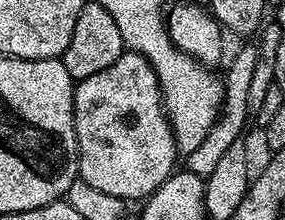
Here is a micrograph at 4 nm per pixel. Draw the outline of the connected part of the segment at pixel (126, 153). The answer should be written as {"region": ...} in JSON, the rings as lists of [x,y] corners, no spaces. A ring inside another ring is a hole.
{"region":[[[125,52],[109,68],[77,83],[75,139],[79,145],[79,178],[100,192],[109,192],[109,196],[146,200],[171,177],[177,159],[175,134],[163,109],[159,74],[152,59]]]}

